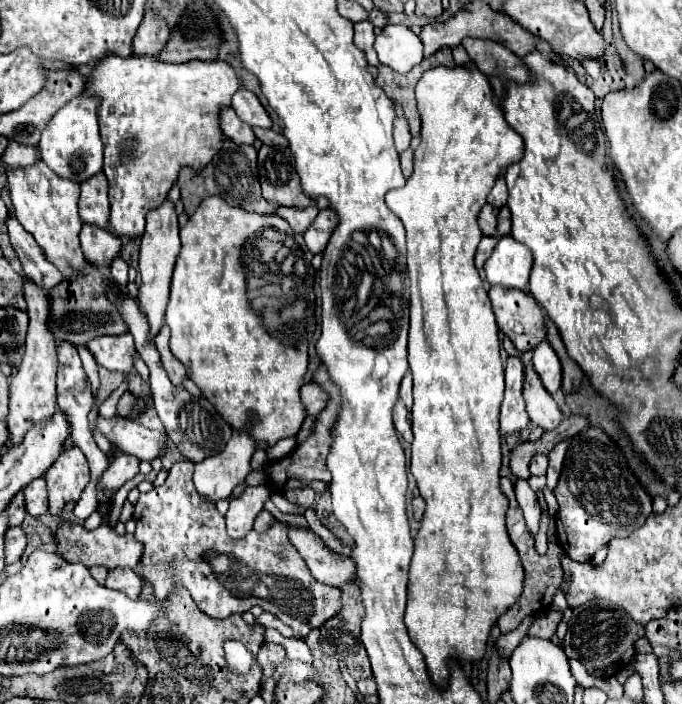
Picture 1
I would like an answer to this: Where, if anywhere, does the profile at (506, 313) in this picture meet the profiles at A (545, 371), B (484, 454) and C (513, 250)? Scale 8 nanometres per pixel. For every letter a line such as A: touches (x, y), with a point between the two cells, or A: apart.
A: touches (538, 343)
B: touches (494, 314)
C: touches (509, 288)

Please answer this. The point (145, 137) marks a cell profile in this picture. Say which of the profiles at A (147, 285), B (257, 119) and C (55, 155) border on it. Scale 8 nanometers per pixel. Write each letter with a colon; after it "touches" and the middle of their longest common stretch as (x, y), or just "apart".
A: touches (147, 213)
B: touches (232, 95)
C: touches (98, 127)

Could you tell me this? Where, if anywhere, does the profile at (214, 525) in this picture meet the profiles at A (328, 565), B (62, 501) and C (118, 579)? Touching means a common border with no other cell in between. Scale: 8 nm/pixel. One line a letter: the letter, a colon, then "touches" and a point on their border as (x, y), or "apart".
A: touches (305, 561)
B: apart
C: touches (139, 575)

